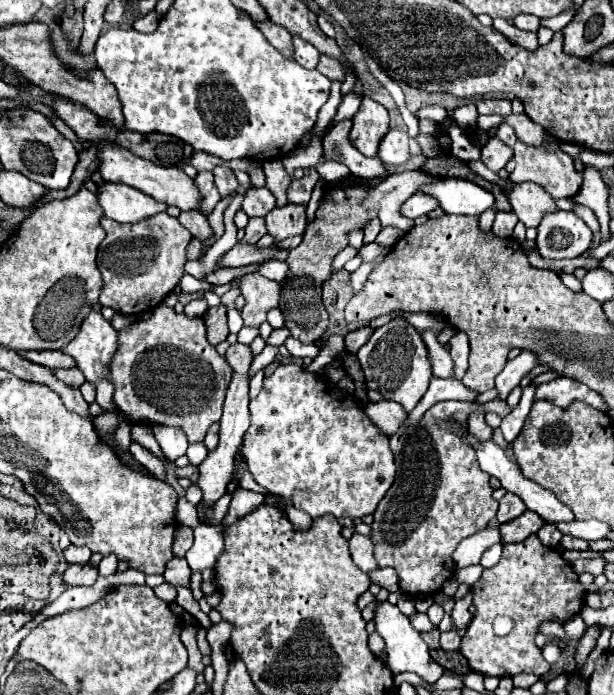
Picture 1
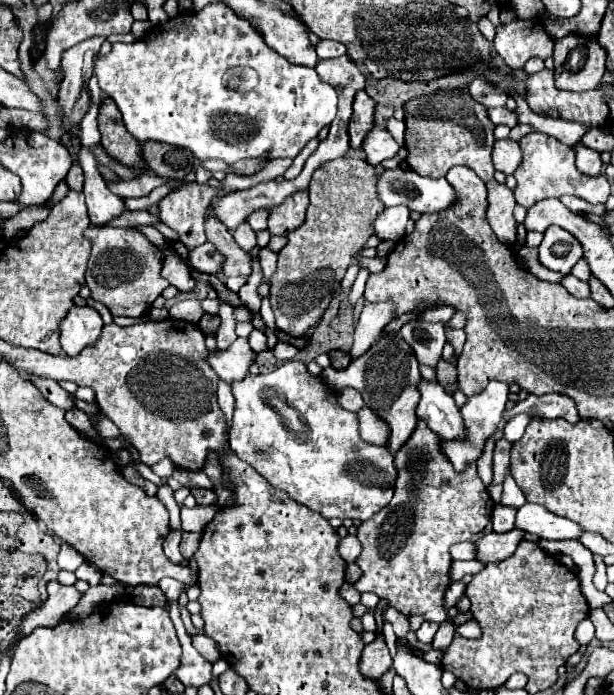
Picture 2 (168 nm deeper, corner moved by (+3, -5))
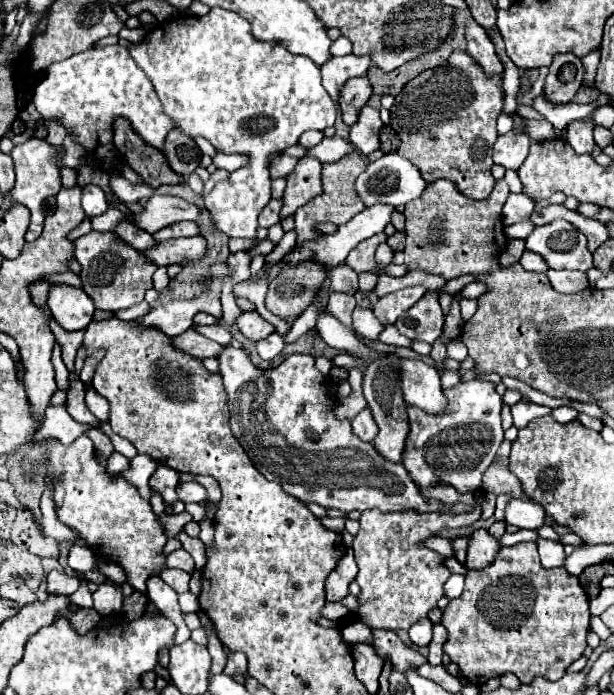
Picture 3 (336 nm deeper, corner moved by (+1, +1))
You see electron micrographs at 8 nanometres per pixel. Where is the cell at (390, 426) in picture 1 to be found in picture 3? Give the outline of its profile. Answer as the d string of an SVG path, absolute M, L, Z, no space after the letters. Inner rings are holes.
M365 407L363 411L359 411L359 415L355 415L355 419L351 419L351 427L353 427L353 433L361 439L361 441L373 441L379 427L369 411L369 407Z

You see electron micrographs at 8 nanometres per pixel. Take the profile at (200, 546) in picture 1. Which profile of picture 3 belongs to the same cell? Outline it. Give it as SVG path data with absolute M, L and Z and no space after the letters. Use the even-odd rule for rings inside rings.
M159 575L151 577L147 581L147 593L151 603L165 615L169 617L175 625L177 625L177 633L175 633L175 643L183 643L189 639L189 629L183 621L183 613L179 609L179 601L177 601L177 591L173 587L169 587Z

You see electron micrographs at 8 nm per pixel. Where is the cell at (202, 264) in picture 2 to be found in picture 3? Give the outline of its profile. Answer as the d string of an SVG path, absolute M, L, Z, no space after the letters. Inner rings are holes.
M203 235L191 239L171 239L155 245L153 249L143 251L151 261L157 265L173 265L173 263L187 263L187 261L201 261L207 253L207 241Z

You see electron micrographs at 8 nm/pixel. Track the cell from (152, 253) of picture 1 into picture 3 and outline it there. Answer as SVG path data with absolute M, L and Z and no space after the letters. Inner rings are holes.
M91 231L75 241L75 259L79 261L83 291L95 301L97 309L119 311L145 299L145 291L153 287L155 263L141 251L127 245L113 231Z

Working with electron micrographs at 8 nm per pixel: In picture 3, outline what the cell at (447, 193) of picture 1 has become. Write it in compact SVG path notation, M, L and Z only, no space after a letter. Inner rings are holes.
M389 153L367 165L367 169L357 177L355 189L357 189L359 197L363 199L365 207L371 207L375 203L387 203L393 207L401 207L401 205L407 205L413 199L417 199L425 191L427 185L429 183L425 183L421 173L415 171L415 167L413 167L413 163L409 163L409 159L403 159L397 153Z

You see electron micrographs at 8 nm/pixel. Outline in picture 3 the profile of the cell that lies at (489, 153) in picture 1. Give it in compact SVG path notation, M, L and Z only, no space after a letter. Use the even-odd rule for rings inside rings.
M509 131L507 135L497 137L493 145L493 161L497 165L503 165L505 169L517 171L529 153L529 143L531 141L527 135Z

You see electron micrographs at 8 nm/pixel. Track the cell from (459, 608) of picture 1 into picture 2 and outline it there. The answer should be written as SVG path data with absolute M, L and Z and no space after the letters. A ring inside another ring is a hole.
M449 621L441 623L439 631L437 631L435 639L433 639L433 649L439 649L439 651L447 649L451 645L451 641L453 641L453 635L455 635L455 625L449 623Z

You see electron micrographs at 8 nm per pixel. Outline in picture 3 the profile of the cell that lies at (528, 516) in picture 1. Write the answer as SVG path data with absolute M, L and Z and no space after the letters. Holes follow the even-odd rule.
M477 529L469 535L469 553L467 553L467 569L485 569L501 549L501 541L495 539L487 529Z

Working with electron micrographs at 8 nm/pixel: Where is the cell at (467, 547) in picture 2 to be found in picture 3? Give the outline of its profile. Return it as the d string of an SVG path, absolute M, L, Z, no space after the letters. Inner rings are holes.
M431 537L427 539L427 547L439 551L445 557L455 557L455 549L453 549L453 541L447 537Z

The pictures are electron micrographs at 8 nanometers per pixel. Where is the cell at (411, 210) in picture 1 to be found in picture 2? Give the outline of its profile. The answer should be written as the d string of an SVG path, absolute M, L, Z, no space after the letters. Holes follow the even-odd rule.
M387 207L373 221L373 235L379 239L399 241L405 235L405 223L409 221L409 209L405 207Z

